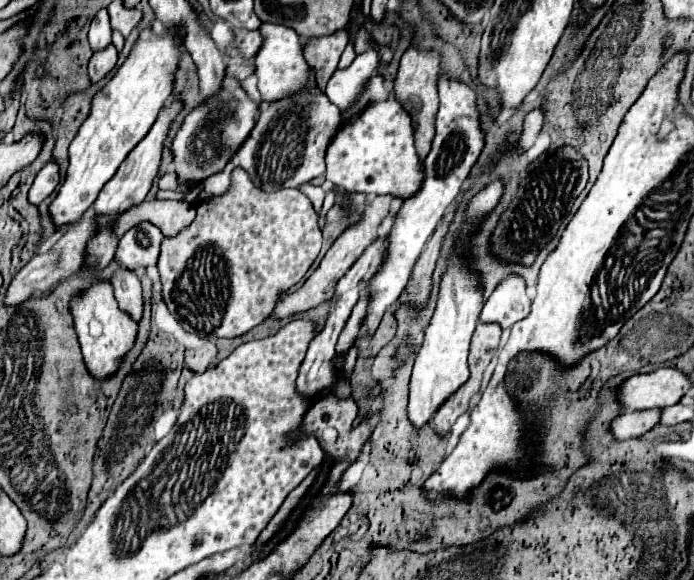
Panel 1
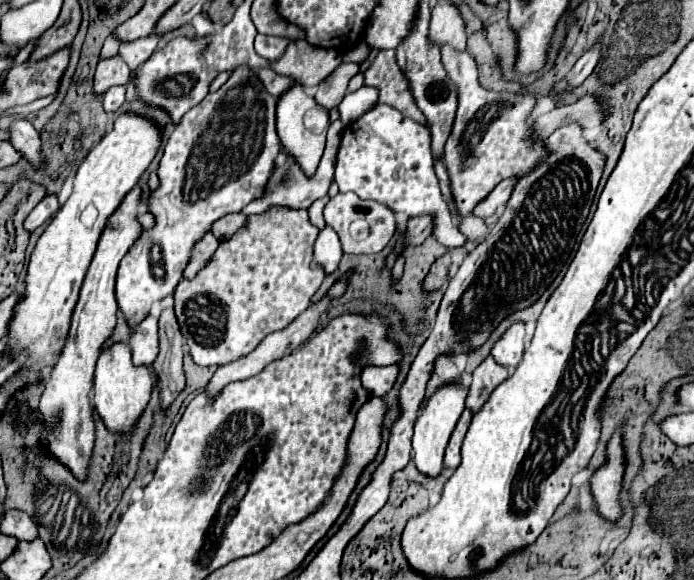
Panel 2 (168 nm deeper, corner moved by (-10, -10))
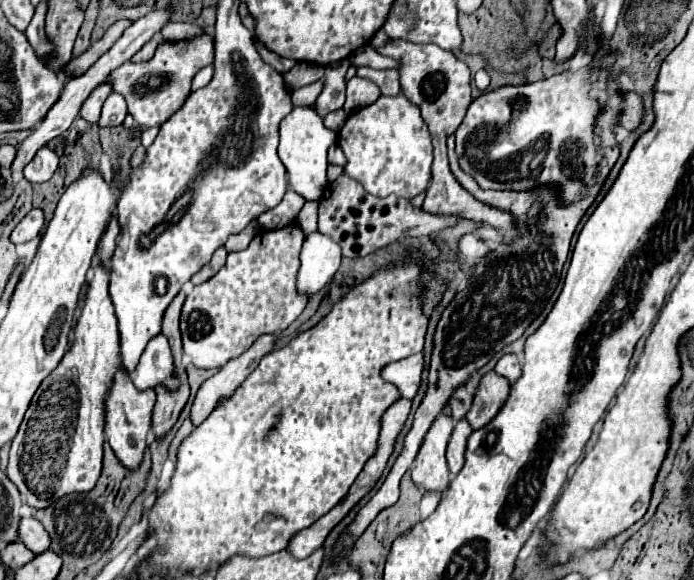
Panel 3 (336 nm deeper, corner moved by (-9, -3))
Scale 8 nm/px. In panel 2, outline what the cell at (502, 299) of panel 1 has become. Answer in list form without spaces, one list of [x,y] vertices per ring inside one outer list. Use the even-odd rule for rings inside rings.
[[[514,324],[502,336],[502,340],[496,342],[496,346],[492,350],[492,356],[494,356],[496,364],[512,370],[522,360],[524,346],[526,346],[526,326],[524,324]]]

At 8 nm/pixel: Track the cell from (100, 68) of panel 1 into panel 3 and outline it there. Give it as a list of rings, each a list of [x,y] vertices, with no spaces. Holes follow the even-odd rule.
[[[111,93],[101,109],[101,119],[99,125],[101,127],[111,127],[111,125],[121,125],[123,119],[127,115],[127,103],[125,97],[121,97],[121,93]]]

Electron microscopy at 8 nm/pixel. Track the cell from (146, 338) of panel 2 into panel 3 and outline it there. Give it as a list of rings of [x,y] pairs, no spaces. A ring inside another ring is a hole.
[[[159,333],[149,339],[145,353],[141,355],[135,371],[131,373],[137,389],[147,389],[155,385],[165,385],[167,389],[175,389],[177,381],[173,377],[173,357],[167,339]]]

